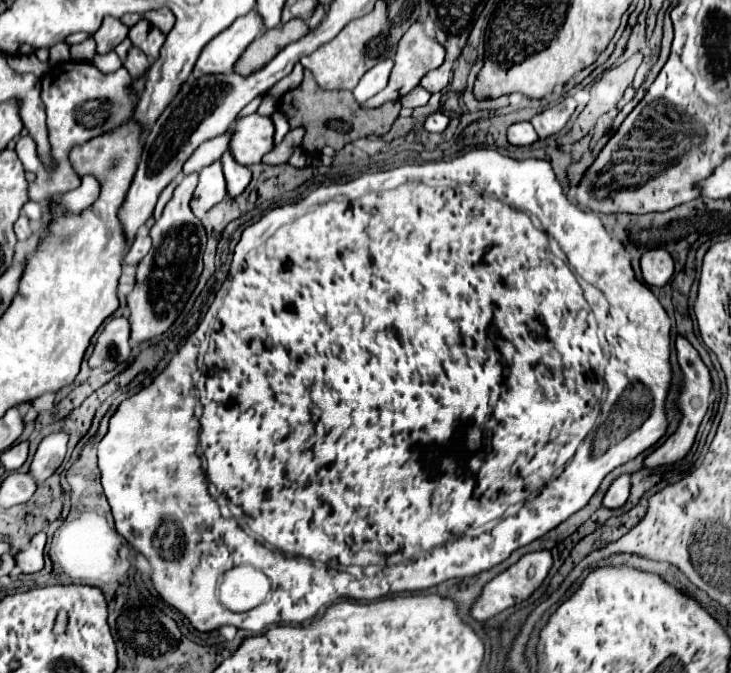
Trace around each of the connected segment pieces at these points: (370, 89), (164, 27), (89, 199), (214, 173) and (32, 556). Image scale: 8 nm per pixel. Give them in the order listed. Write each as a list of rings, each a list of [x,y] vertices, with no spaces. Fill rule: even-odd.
[[[385,59],[381,63],[377,63],[375,67],[371,67],[359,81],[359,85],[353,89],[353,95],[359,103],[365,103],[367,99],[371,99],[373,95],[377,95],[385,85],[387,85],[387,79],[389,79],[389,73],[391,73],[391,67],[393,67],[393,59]]]
[[[163,7],[163,9],[157,9],[157,11],[149,11],[143,15],[149,23],[153,23],[155,27],[159,27],[163,33],[169,33],[175,25],[175,15],[171,13],[171,9]]]
[[[87,175],[87,177],[83,177],[83,181],[77,189],[59,195],[59,203],[65,205],[69,211],[79,213],[79,211],[87,209],[89,205],[93,205],[97,197],[99,197],[99,183],[95,177]]]
[[[215,161],[213,165],[203,167],[203,171],[199,173],[199,185],[191,199],[191,211],[199,219],[211,207],[221,203],[225,197],[227,197],[227,189],[225,189],[223,169],[221,169],[221,163]]]
[[[37,533],[31,543],[29,549],[19,551],[15,555],[15,563],[23,573],[37,573],[43,569],[43,547],[45,547],[45,533]]]

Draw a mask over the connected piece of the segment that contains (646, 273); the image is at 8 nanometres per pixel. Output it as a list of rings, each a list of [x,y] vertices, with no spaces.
[[[651,249],[643,255],[641,269],[643,269],[643,277],[647,285],[663,287],[671,279],[675,265],[673,265],[673,257],[667,251]]]

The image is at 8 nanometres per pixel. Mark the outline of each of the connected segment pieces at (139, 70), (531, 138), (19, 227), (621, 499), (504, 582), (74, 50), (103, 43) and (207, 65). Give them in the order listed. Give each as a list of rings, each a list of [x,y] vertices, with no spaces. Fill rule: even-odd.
[[[131,47],[123,65],[131,73],[131,77],[137,79],[149,69],[149,59],[147,59],[147,55],[143,55],[143,51],[139,51],[137,47]]]
[[[515,123],[509,127],[507,135],[509,135],[509,143],[513,145],[531,145],[539,139],[531,123]]]
[[[21,215],[15,223],[15,233],[17,233],[17,239],[19,241],[25,241],[31,237],[31,225],[29,225],[29,219],[25,215]]]
[[[621,475],[607,489],[605,499],[603,499],[603,507],[607,507],[607,509],[619,509],[619,507],[625,505],[627,497],[629,497],[629,475]]]
[[[549,549],[543,551],[535,551],[535,553],[527,553],[525,557],[521,557],[515,565],[511,565],[507,571],[503,571],[501,575],[497,575],[493,581],[489,581],[481,593],[481,597],[475,601],[475,605],[471,607],[471,615],[479,621],[487,621],[491,617],[495,617],[497,613],[525,601],[531,597],[531,593],[535,589],[541,587],[541,583],[545,581],[549,569],[553,567],[553,555]]]
[[[87,37],[83,43],[71,47],[71,59],[73,61],[87,63],[87,61],[93,59],[93,55],[95,55],[95,41],[93,37]]]
[[[105,17],[101,27],[95,31],[95,41],[97,41],[97,53],[109,53],[113,51],[129,33],[129,27],[123,25],[115,17]]]
[[[253,9],[247,15],[235,19],[227,31],[221,31],[215,39],[211,39],[211,43],[207,43],[207,47],[203,47],[193,69],[193,77],[231,71],[247,45],[263,31],[263,17]]]

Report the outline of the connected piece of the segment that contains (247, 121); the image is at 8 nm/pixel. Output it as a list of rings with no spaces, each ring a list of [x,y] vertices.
[[[259,113],[237,119],[229,147],[233,159],[241,165],[259,163],[261,157],[273,149],[273,133],[271,119]]]

